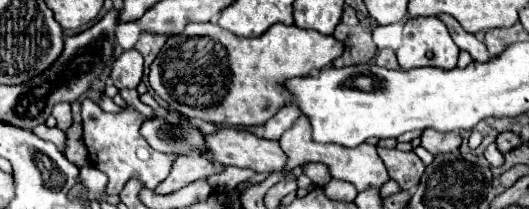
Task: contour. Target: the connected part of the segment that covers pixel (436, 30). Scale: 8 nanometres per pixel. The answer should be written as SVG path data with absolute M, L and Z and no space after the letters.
M412 18L404 24L402 46L396 50L402 70L434 66L452 70L458 60L458 46L440 18Z

